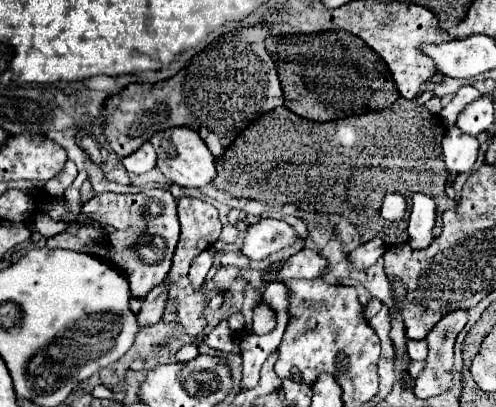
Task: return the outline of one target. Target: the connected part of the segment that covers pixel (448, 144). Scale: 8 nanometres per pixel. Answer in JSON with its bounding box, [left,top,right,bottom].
[442,127,480,173]

